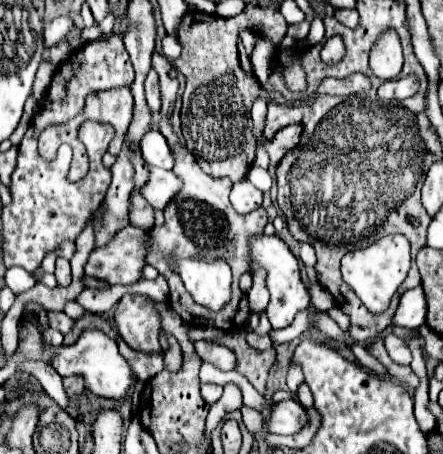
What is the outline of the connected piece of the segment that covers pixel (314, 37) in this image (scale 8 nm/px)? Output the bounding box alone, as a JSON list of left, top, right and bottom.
[306,16,324,44]

